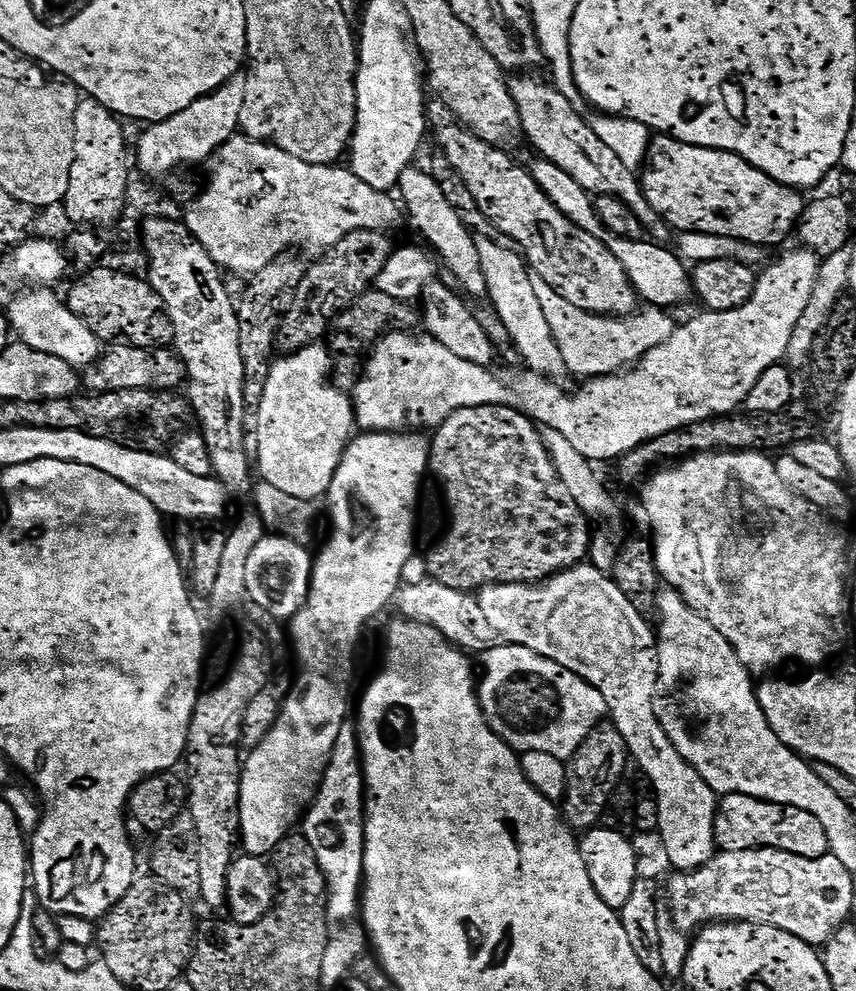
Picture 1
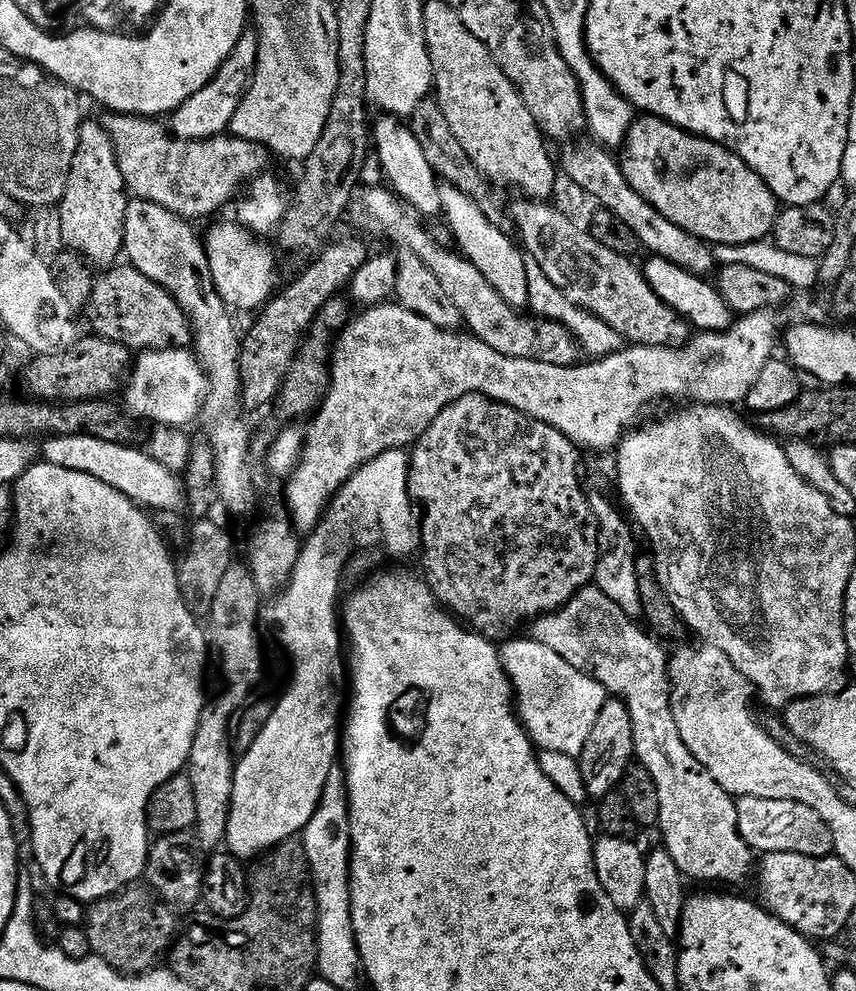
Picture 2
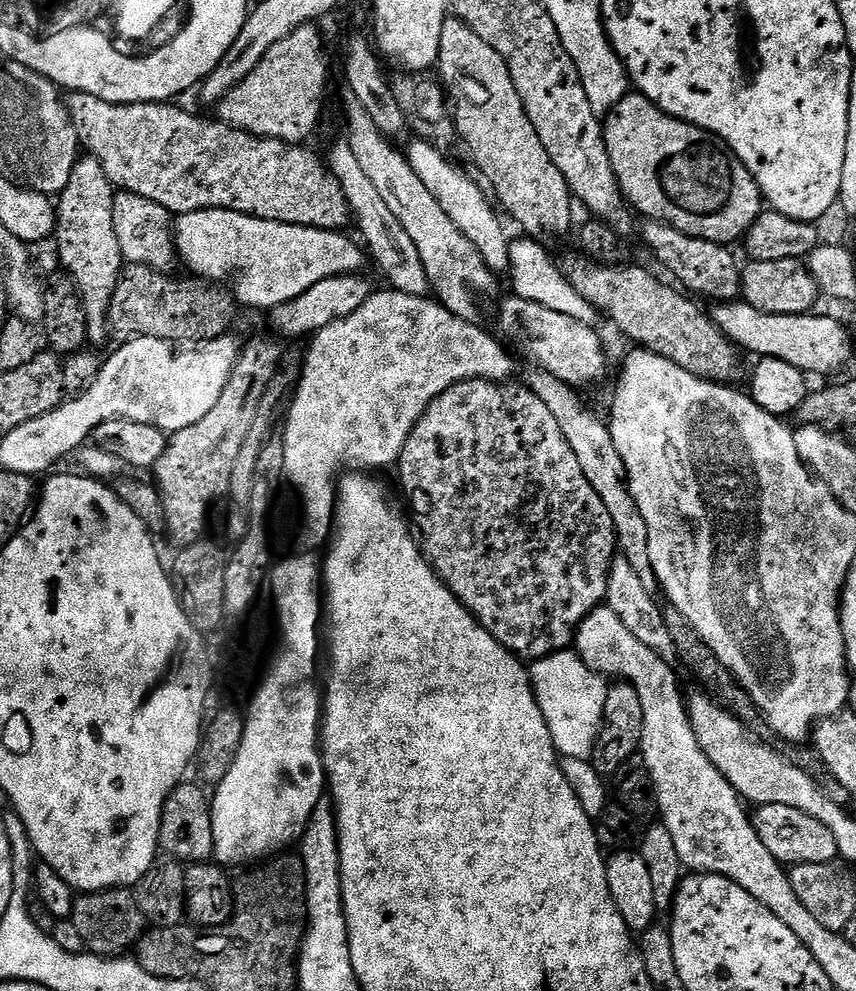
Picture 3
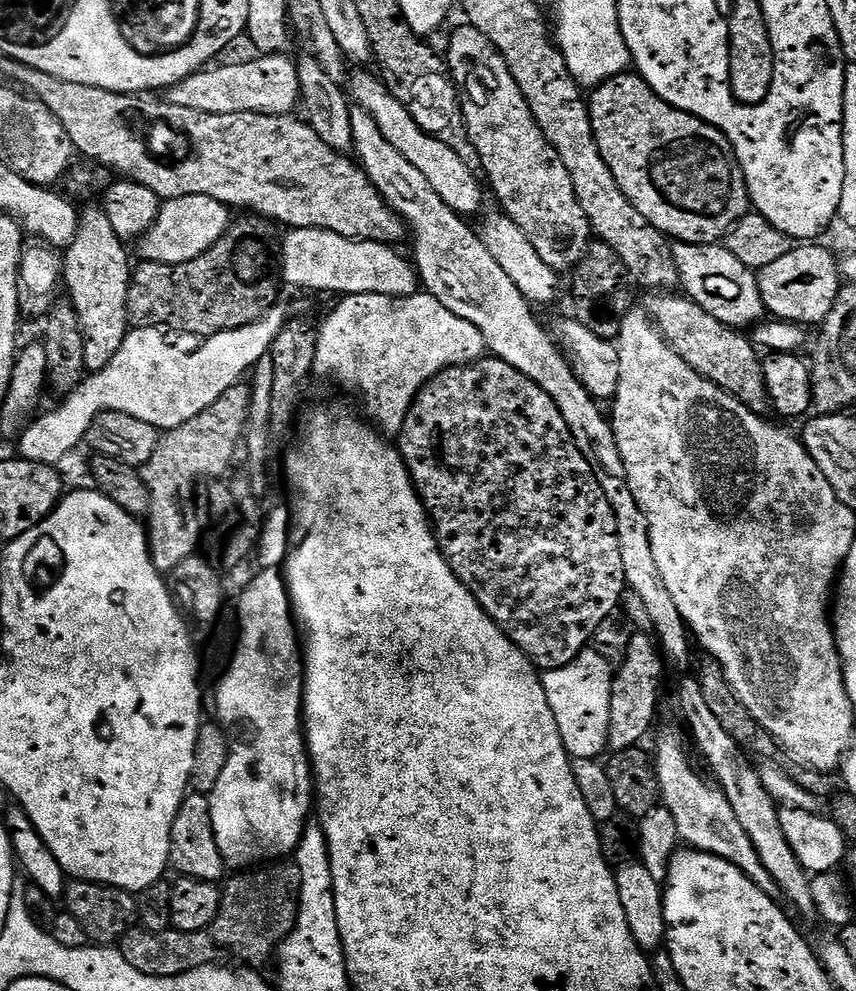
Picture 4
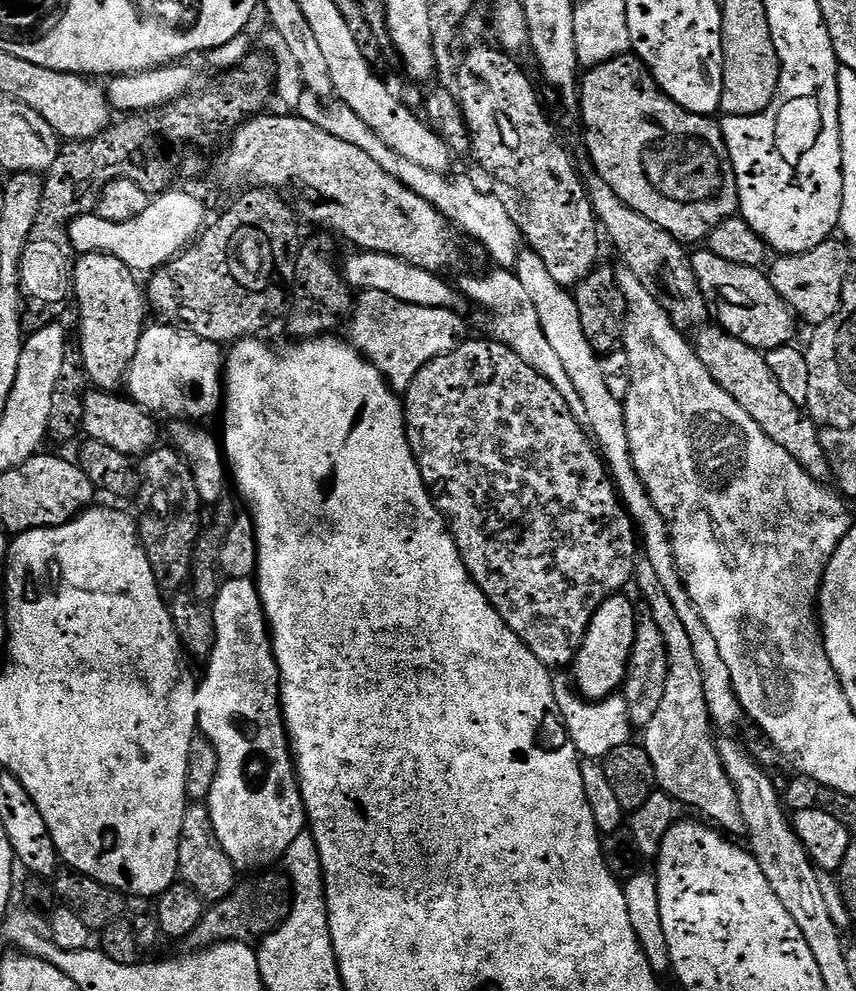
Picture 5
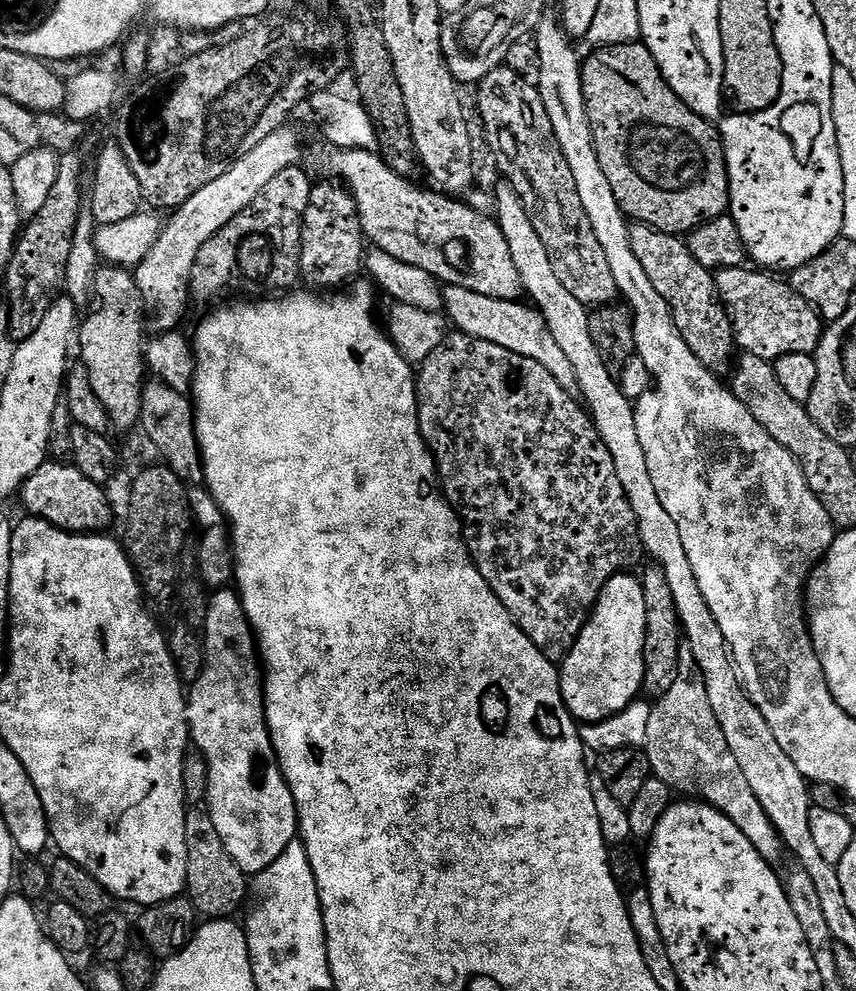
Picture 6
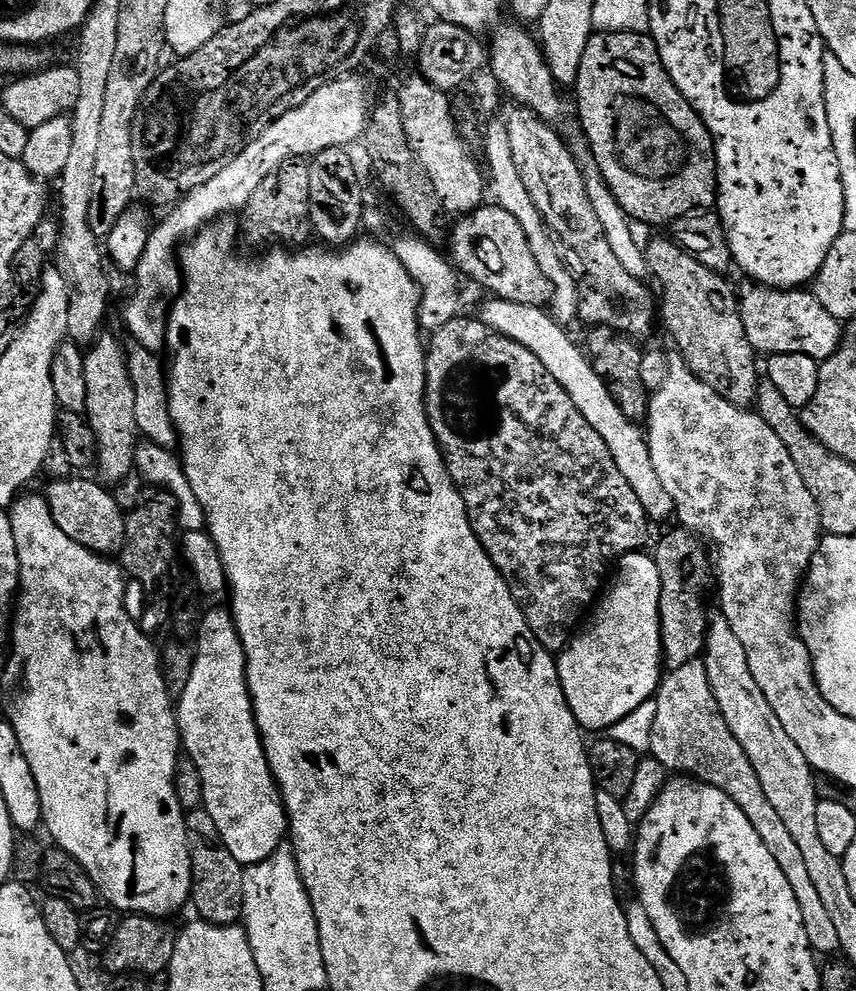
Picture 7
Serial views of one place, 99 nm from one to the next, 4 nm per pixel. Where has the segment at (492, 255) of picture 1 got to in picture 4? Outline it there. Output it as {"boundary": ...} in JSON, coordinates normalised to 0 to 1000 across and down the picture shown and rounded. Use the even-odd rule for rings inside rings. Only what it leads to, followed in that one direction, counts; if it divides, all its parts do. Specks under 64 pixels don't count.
{"boundary":[[[416,71],[410,74],[410,100],[423,111],[428,111],[432,119],[437,119],[437,123],[442,123],[442,131],[446,131],[446,139],[451,139],[451,143],[456,143],[456,147],[460,147],[465,155],[470,155],[470,159],[474,159],[479,168],[498,176],[502,188],[507,188],[507,196],[512,196],[512,200],[516,200],[516,204],[521,204],[526,212],[530,212],[540,219],[551,220],[565,202],[565,194],[561,191],[550,168],[519,142],[519,139],[493,132],[488,123],[479,119],[479,111],[474,111],[474,107],[470,107],[470,103],[465,103],[465,99],[456,95],[456,91],[443,76],[433,77],[432,74],[425,72],[430,71]]]}

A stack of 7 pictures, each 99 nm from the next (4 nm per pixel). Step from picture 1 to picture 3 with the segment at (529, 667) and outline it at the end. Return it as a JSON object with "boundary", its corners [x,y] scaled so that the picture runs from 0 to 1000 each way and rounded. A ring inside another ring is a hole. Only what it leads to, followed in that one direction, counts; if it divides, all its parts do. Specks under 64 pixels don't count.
{"boundary":[[[672,656],[648,658],[620,667],[619,681],[626,707],[633,716],[633,725],[638,725],[651,760],[666,765],[688,766],[696,758],[696,746],[701,744],[701,734],[706,732],[711,687],[689,676]]]}

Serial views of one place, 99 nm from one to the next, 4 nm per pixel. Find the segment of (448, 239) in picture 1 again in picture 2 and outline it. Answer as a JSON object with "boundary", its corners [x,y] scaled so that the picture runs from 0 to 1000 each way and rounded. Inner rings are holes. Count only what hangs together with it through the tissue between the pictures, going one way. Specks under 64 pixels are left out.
{"boundary":[[[444,120],[449,121],[442,122],[440,125],[438,122],[437,125],[437,157],[438,160],[439,157],[444,160],[444,170],[449,173],[450,180],[453,181],[451,183],[452,189],[478,211],[487,210],[495,218],[513,219],[516,208],[515,187],[502,168],[502,163],[498,163],[498,154],[493,152],[493,147],[488,147],[488,139],[484,139],[480,128],[466,120]]]}

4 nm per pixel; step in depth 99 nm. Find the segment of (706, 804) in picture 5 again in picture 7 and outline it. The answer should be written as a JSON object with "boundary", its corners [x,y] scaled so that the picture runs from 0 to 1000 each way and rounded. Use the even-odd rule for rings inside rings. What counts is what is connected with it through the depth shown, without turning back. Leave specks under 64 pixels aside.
{"boundary":[[[814,664],[784,675],[772,685],[764,705],[766,724],[762,738],[761,766],[771,770],[782,780],[803,781],[821,791],[843,797],[843,801],[862,809],[862,817],[876,825],[876,834],[886,838],[886,846],[895,850],[900,862],[904,862],[904,870],[914,874],[914,882],[918,882],[918,890],[923,890],[928,906],[932,906],[932,918],[937,918],[942,947],[950,962],[980,962],[979,938],[974,938],[974,930],[942,878],[937,858],[932,858],[923,838],[918,838],[914,825],[909,825],[904,813],[900,813],[900,805],[895,805],[895,799],[886,789],[886,781],[881,781],[881,773],[876,773],[876,765],[871,765],[871,757],[867,757],[867,753],[862,753],[862,745],[853,741],[853,733],[848,733],[848,725],[843,725],[843,716],[839,716],[834,696],[829,696],[829,684],[825,684],[821,665]]]}

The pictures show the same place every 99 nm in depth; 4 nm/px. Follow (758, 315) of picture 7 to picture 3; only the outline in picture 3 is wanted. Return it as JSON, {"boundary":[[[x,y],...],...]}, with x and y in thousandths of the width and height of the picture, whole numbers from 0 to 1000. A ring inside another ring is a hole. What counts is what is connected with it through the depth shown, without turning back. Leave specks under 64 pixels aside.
{"boundary":[[[766,222],[756,223],[751,228],[758,252],[800,287],[798,290],[810,300],[824,299],[831,305],[855,305],[866,298],[867,270],[863,265],[860,267],[859,260],[850,255],[854,253],[847,247],[803,238],[797,236],[797,232],[787,232],[787,228],[778,228]]]}

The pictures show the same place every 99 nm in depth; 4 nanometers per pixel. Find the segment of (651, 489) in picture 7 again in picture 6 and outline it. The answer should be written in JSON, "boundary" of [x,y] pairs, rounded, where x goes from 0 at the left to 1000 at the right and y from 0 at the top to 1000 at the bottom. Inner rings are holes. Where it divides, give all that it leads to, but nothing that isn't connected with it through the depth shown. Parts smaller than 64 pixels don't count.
{"boundary":[[[525,287],[516,295],[516,311],[532,334],[542,335],[546,339],[568,345],[577,345],[577,349],[586,349],[600,357],[610,357],[610,361],[619,361],[638,369],[638,373],[647,377],[657,394],[669,398],[676,397],[678,391],[671,377],[671,369],[666,369],[661,356],[652,349],[652,345],[647,345],[643,329],[636,324],[636,318],[627,315],[625,310],[602,303],[568,301],[568,297],[554,297],[554,293]]]}

